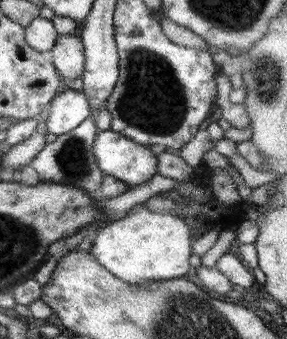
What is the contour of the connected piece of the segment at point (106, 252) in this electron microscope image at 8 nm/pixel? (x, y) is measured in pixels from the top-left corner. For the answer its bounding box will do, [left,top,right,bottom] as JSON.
[88,206,192,285]

